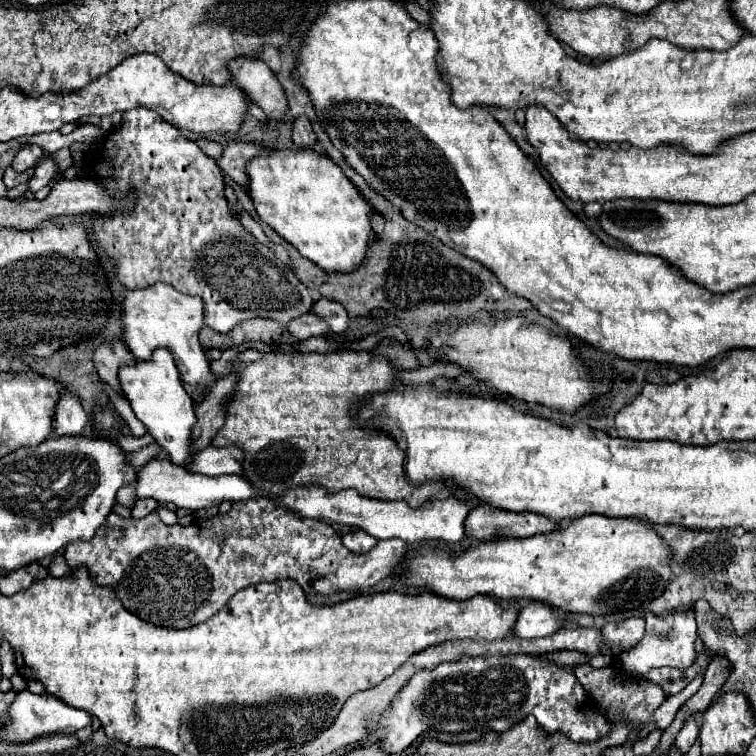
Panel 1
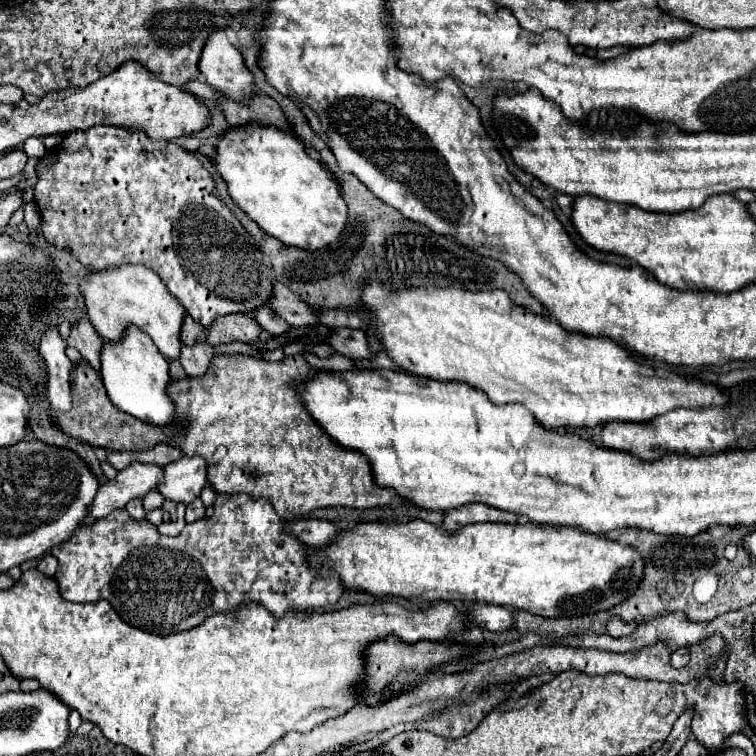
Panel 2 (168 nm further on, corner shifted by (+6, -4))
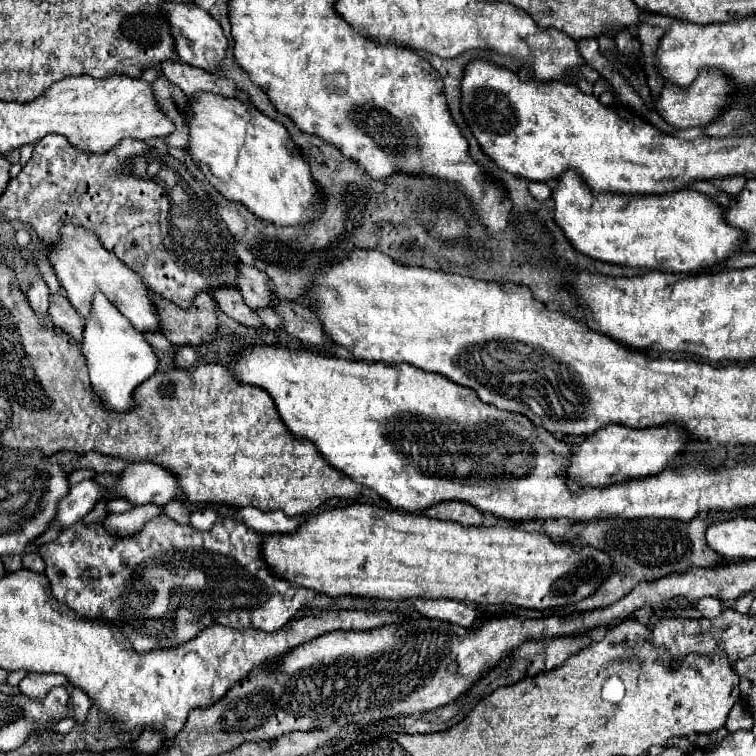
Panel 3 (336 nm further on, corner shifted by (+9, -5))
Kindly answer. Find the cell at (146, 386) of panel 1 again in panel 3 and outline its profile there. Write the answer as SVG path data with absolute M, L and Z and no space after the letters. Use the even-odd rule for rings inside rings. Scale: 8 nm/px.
M100 292L94 294L90 316L86 316L84 320L84 338L80 350L86 358L90 384L94 392L100 396L108 410L116 412L134 408L134 390L140 386L140 382L148 380L158 366L158 358L152 346L144 340L142 334L138 334L130 320L126 320L126 316L122 316L118 308L114 308Z

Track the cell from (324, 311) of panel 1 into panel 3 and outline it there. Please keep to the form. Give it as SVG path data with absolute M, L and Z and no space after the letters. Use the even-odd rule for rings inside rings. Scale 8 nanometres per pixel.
M238 262L238 290L244 298L244 302L256 310L256 308L266 308L270 302L272 288L268 284L268 276L260 272L254 266L246 266Z

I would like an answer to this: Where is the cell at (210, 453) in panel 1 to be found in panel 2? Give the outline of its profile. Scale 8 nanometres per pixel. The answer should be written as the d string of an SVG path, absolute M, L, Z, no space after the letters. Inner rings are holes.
M181 457L163 467L165 479L161 485L161 493L169 501L191 505L201 489L209 483L207 479L207 463L201 457Z

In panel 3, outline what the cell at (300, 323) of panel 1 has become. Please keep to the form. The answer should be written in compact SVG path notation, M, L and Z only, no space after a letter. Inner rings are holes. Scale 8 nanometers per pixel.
M222 288L222 292L212 292L212 298L214 302L218 304L218 308L228 314L230 318L238 320L240 324L246 324L246 326L262 326L262 322L258 320L258 316L254 314L254 310L250 310L240 292L234 290L234 288Z

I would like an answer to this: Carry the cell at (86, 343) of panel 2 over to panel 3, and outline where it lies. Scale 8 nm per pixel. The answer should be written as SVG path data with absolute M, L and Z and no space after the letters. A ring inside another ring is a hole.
M50 294L50 308L48 308L54 326L70 334L76 342L82 342L82 330L84 330L84 320L78 316L78 312L72 308L66 296L62 294Z

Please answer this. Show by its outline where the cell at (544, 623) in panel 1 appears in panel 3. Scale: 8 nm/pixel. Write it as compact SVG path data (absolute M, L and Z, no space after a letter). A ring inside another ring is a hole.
M414 600L412 608L420 612L422 616L428 618L438 618L446 620L452 624L460 624L464 628L470 628L472 624L478 622L478 612L470 608L464 602L454 602L454 600Z

